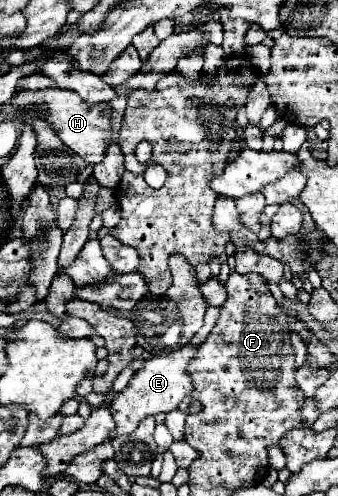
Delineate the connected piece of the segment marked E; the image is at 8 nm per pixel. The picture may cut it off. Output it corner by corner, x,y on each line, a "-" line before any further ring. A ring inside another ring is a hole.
186,344
178,352
152,356
150,360
146,360
144,368
140,368
130,378
128,386
110,398
110,410
112,410
112,418
118,426
118,436
134,432
138,422
144,420
146,416
156,416
158,412
170,412
170,410
178,408
178,404
184,400
184,396
192,394
192,380
184,372
184,368
190,364
194,354
196,354
196,348
-
112,404
114,404
114,408
112,408

